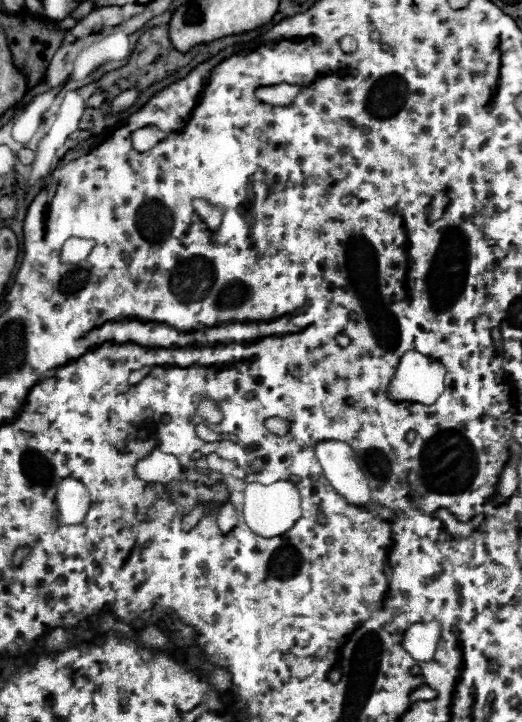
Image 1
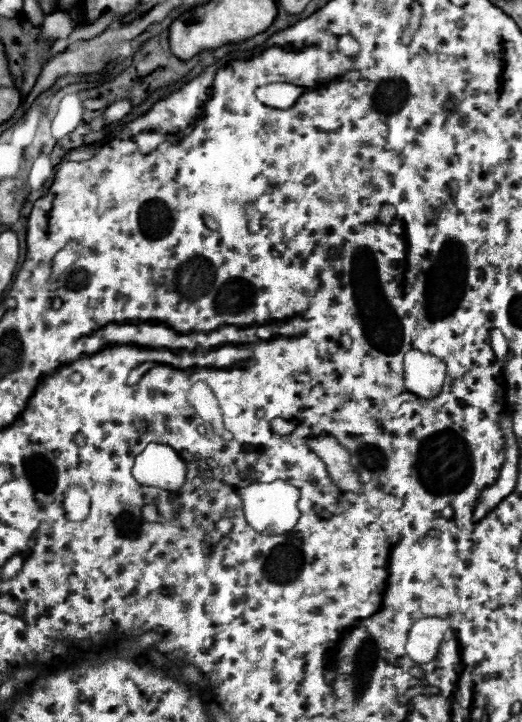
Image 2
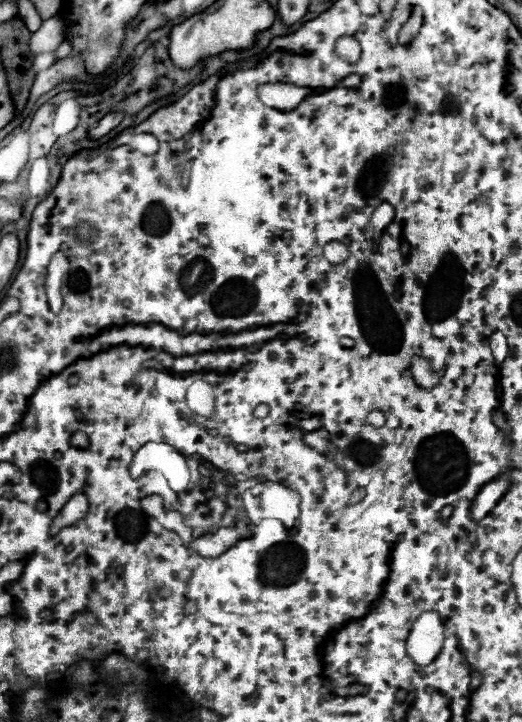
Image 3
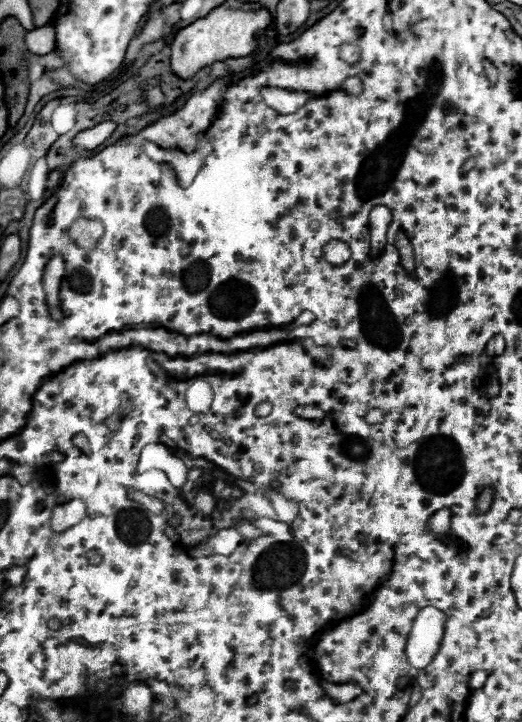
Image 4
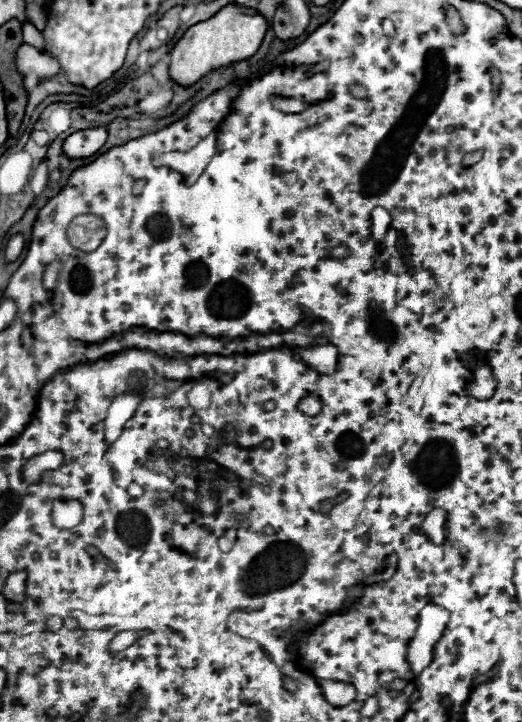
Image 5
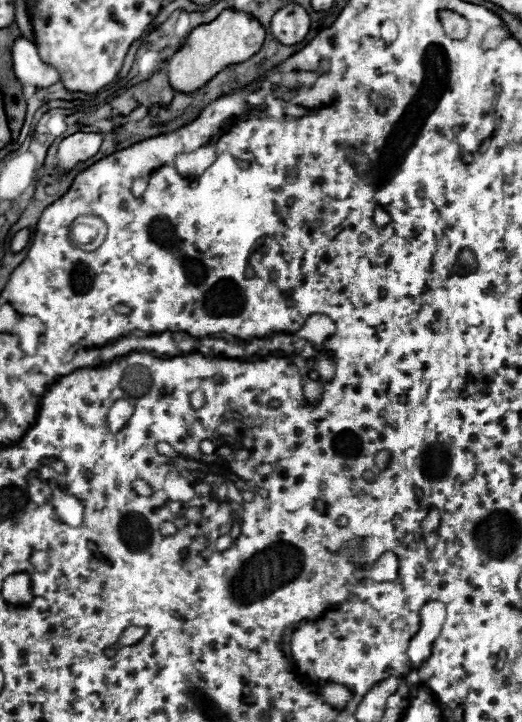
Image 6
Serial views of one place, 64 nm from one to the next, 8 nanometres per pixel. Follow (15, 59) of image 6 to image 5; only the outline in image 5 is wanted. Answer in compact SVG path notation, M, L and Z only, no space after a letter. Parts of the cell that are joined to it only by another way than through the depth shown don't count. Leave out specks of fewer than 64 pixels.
M22 44L22 48L18 50L18 70L28 76L28 74L38 74L40 80L46 80L50 76L54 76L54 72L60 72L60 62L54 56L42 54L36 48Z

